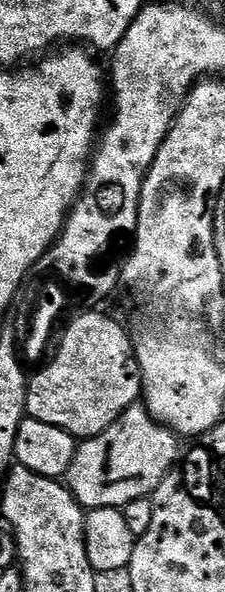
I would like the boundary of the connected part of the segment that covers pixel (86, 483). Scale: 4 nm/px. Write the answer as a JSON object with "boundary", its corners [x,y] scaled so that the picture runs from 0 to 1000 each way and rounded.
{"boundary":[[[604,681],[573,686],[467,728],[347,747],[324,782],[307,782],[289,818],[373,861],[542,860],[551,853],[591,850],[591,843],[671,840],[684,834],[689,824],[742,807],[747,799],[800,777],[796,750],[804,750],[800,740],[707,716],[653,693],[649,684]]]}

